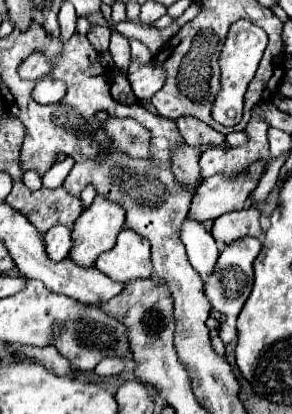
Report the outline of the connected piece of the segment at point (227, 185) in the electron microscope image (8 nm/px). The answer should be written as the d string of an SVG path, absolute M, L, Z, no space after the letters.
M257 162L245 176L239 178L223 178L223 176L205 178L191 200L187 216L197 222L205 222L205 220L217 220L227 212L241 210L251 190L257 186L261 174L263 166L259 166Z

